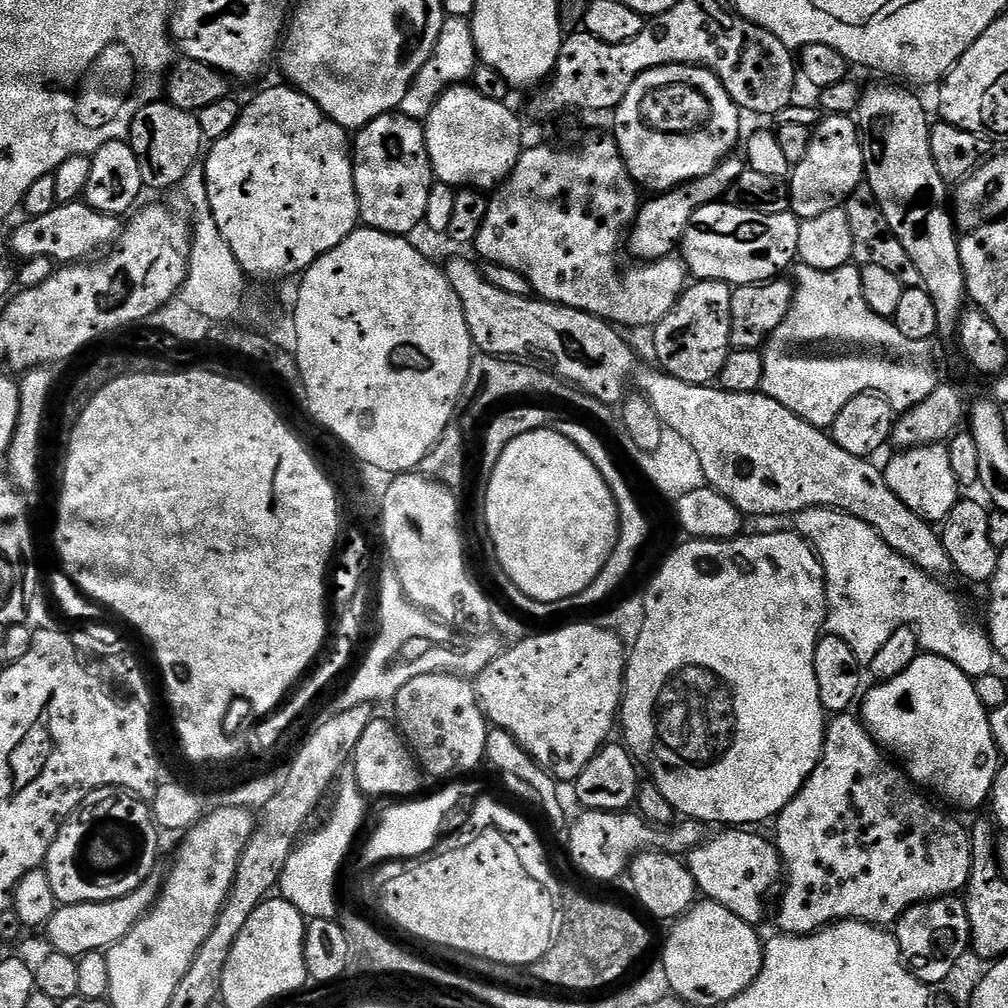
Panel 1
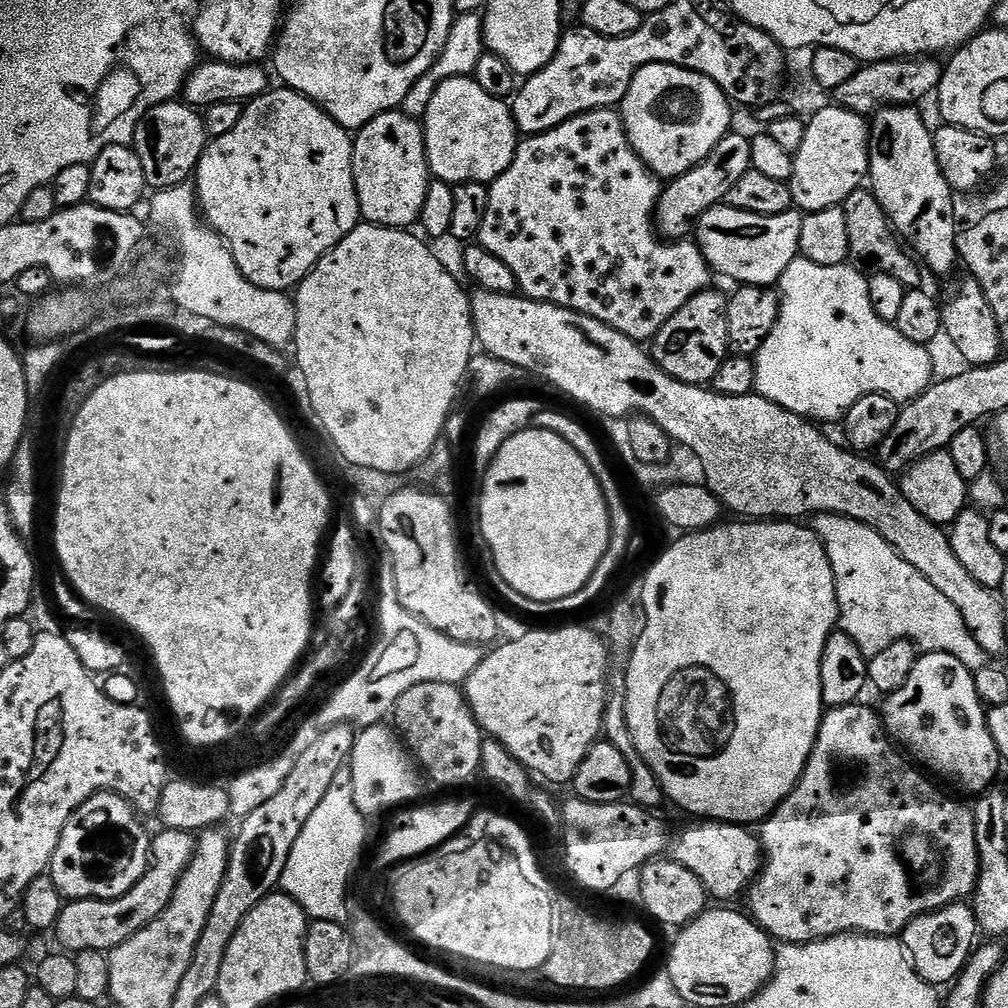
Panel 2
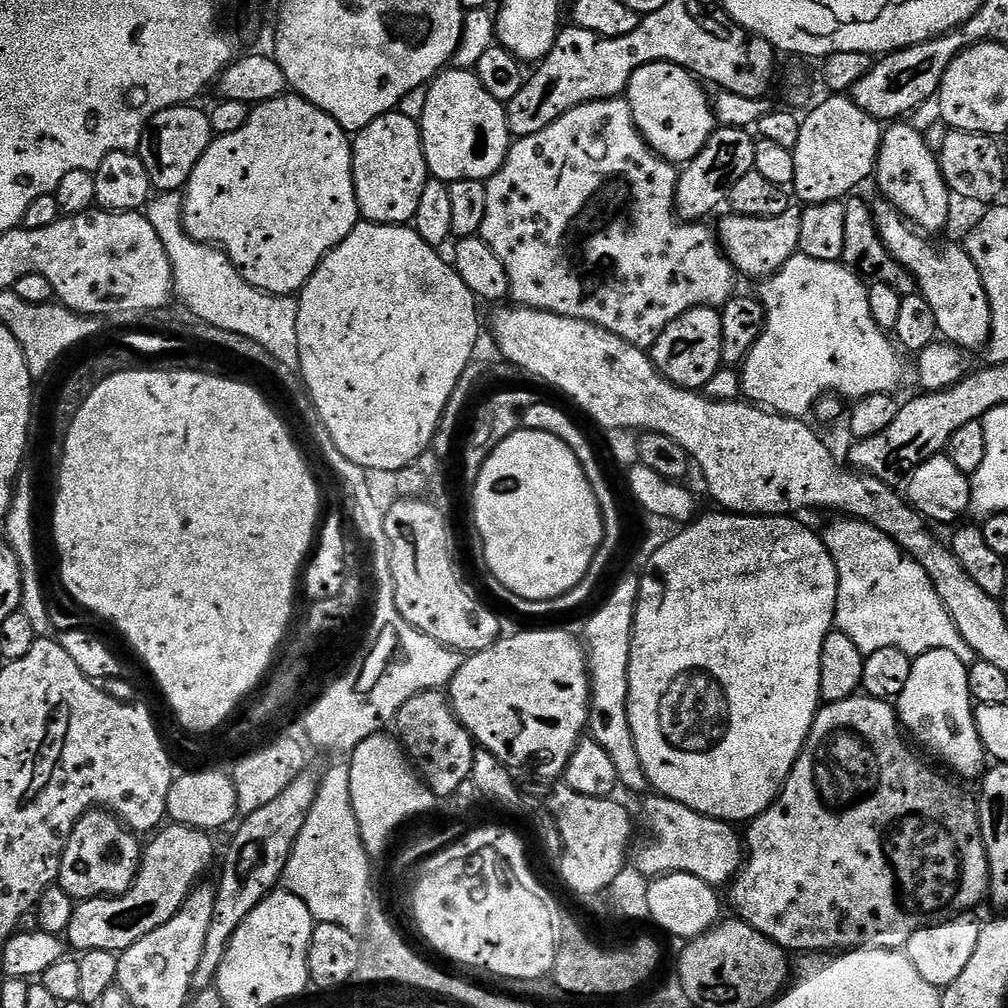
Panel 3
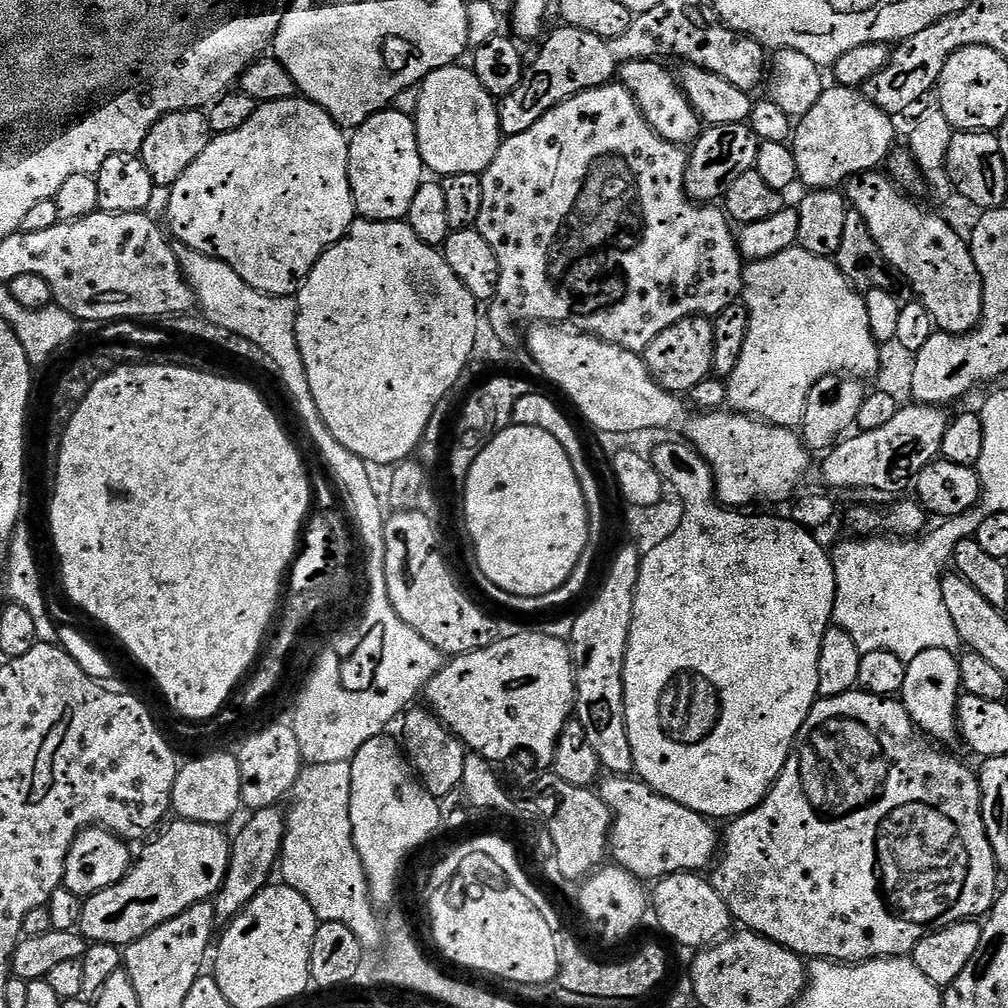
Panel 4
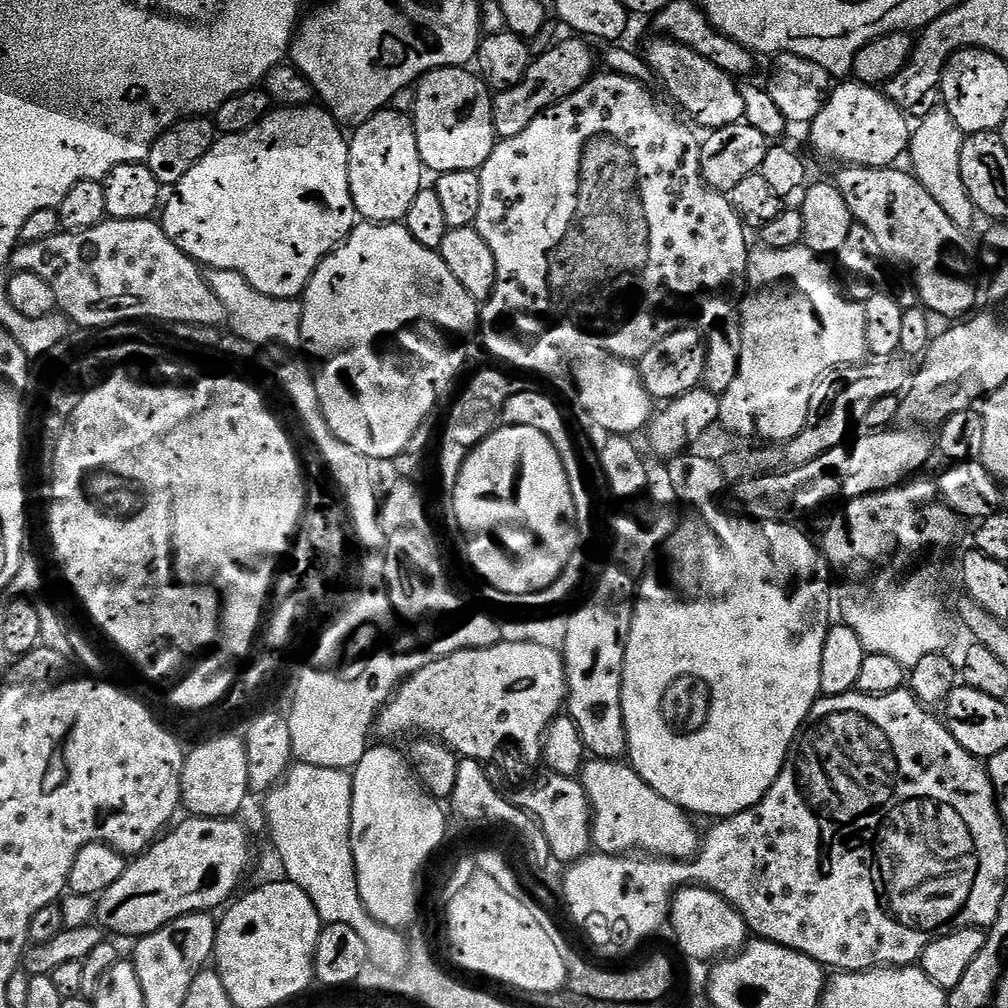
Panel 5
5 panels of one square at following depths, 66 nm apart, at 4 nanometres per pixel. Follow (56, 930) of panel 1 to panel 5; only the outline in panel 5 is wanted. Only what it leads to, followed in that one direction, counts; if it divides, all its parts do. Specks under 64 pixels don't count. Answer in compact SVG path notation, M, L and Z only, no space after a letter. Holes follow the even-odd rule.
M192 816L187 819L181 819L175 827L165 831L155 843L125 867L122 878L118 878L114 886L100 893L95 923L105 933L113 932L116 936L132 936L131 938L148 936L183 916L195 912L211 913L216 910L212 908L219 904L227 905L237 895L236 887L243 882L244 875L248 872L248 863L252 860L252 844L248 841L247 830L236 818L215 820L209 816Z

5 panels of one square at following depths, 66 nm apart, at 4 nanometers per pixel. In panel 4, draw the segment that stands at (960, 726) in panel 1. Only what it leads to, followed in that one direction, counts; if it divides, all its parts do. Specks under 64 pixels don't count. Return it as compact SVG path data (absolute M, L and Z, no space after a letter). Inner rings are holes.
M922 650L918 658L907 661L906 682L902 693L902 703L925 736L941 745L948 746L958 736L956 708L960 704L960 661L952 652Z

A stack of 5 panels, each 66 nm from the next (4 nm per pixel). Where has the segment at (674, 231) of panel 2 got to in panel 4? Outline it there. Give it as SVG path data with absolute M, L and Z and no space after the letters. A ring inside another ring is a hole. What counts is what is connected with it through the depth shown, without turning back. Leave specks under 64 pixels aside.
M747 123L705 127L690 148L686 172L688 198L702 204L723 201L734 181L755 169L761 143Z

